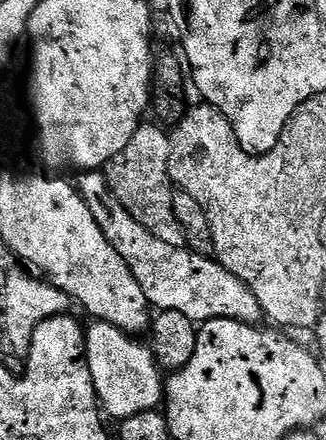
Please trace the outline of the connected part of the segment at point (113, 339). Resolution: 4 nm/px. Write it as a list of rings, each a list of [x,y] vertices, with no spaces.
[[[96,322],[95,327],[87,327],[85,331],[85,354],[87,356],[87,368],[91,374],[91,380],[95,386],[95,396],[99,399],[100,408],[112,415],[115,421],[128,419],[137,413],[154,411],[164,400],[165,389],[161,376],[161,368],[151,355],[150,346],[146,342],[138,343],[138,338],[132,337],[124,331],[118,331],[116,327],[108,323]]]

